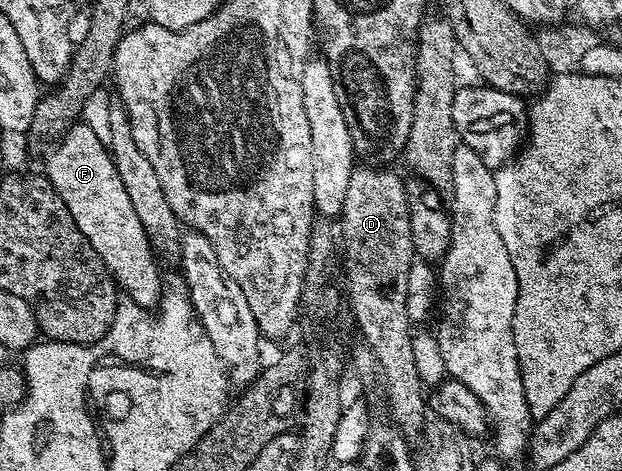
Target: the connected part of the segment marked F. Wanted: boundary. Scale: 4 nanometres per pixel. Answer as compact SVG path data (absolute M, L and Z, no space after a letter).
M75 123L48 153L49 162L43 168L44 176L53 184L59 199L67 203L67 211L71 211L71 219L75 219L75 227L87 235L87 243L95 247L99 259L103 259L120 292L139 307L152 310L163 296L163 277L161 281L161 273L157 270L158 258L153 246L149 244L147 231L143 231L143 223L139 223L139 215L135 215L135 207L131 207L131 199L123 187L123 179L119 179L119 171L115 171L113 157L109 154L102 134L91 131L91 127L84 123Z

